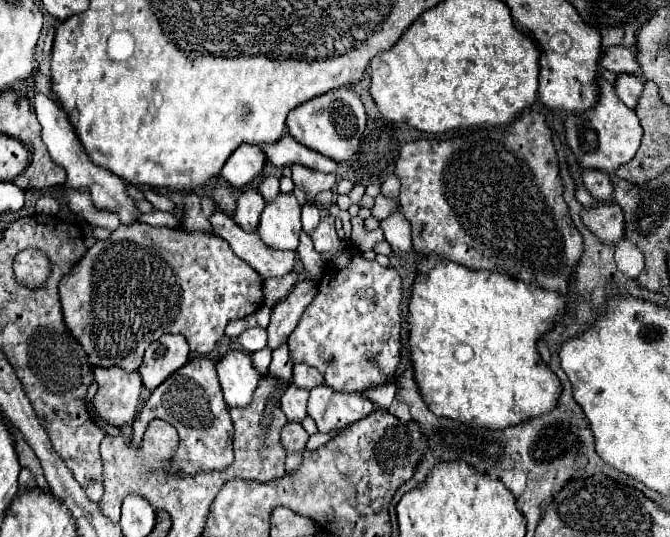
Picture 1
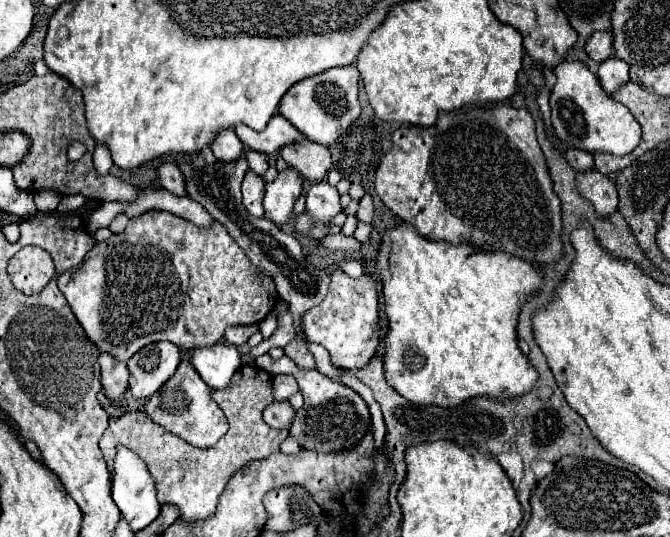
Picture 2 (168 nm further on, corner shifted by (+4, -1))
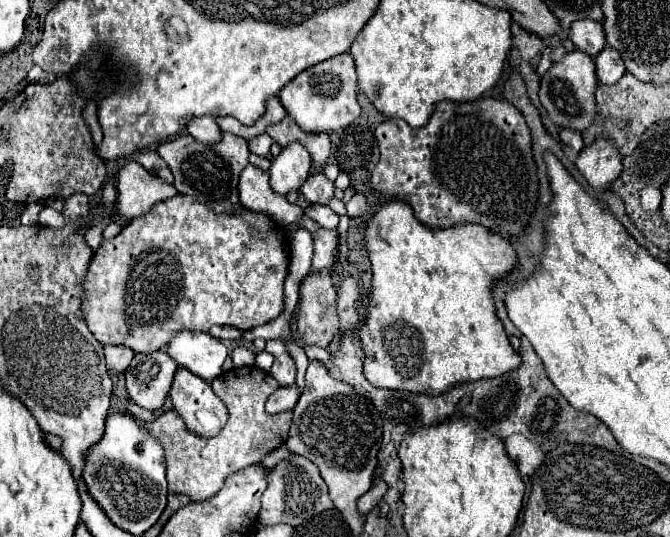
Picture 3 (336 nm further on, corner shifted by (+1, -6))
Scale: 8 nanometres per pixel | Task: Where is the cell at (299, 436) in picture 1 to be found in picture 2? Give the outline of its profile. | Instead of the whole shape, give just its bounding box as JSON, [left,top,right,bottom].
[262,400,294,430]

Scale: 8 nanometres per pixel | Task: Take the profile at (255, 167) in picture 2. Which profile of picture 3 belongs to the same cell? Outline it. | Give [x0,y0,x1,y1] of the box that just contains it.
[249,135,273,157]

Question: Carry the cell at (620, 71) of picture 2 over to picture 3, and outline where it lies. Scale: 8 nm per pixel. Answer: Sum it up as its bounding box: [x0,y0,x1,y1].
[595,47,627,85]

